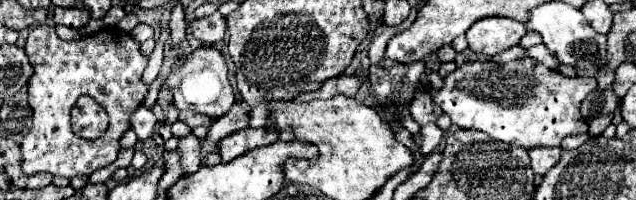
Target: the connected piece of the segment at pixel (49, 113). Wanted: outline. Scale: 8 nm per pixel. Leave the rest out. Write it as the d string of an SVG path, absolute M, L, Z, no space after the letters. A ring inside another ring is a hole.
M37 25L27 37L25 53L33 67L27 83L33 127L21 141L23 173L51 173L73 179L77 175L91 175L113 163L119 153L119 139L127 131L127 115L147 95L147 85L141 81L147 57L141 55L139 43L129 33L115 29L103 29L77 41L63 41L53 27ZM81 95L93 97L109 113L109 127L95 141L81 139L71 131L69 111Z

